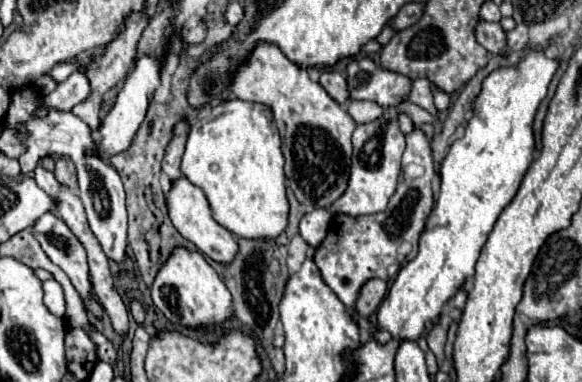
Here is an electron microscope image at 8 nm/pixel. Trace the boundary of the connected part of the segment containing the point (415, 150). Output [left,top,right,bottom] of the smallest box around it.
[315,128,435,308]

